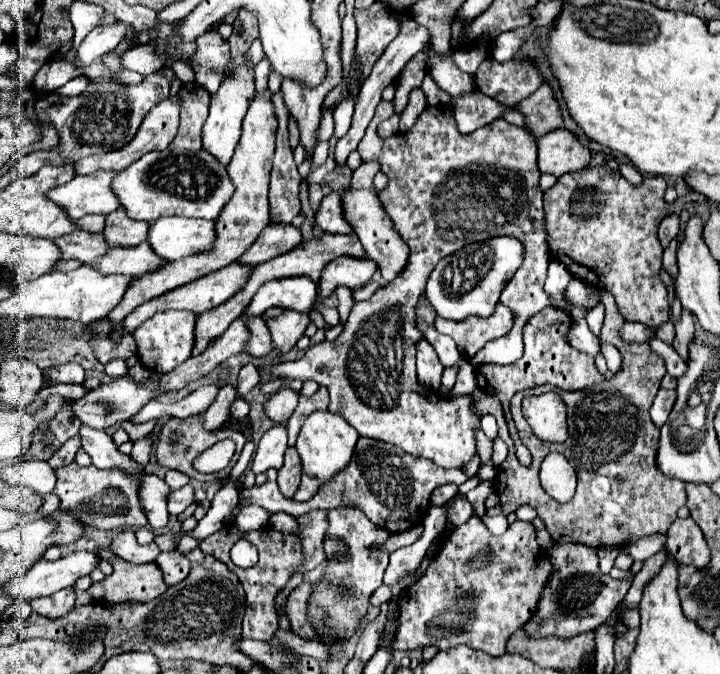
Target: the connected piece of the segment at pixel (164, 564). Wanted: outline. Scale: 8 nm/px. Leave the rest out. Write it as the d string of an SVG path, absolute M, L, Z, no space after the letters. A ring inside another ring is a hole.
M174 550L174 552L162 552L158 556L156 564L164 572L164 582L168 586L174 586L174 584L182 582L188 576L188 572L190 572L188 558L184 554L180 554L178 550Z

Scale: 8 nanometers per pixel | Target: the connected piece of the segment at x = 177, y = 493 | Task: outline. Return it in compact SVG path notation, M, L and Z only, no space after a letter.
M186 484L186 486L178 488L178 490L170 490L166 502L168 502L168 512L172 516L178 516L188 504L194 502L194 490L192 490L192 486Z

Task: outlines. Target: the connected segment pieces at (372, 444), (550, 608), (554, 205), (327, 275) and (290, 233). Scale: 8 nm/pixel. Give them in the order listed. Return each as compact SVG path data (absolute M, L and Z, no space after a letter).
M360 436L350 464L342 472L338 472L338 476L334 476L330 484L324 484L324 488L320 488L320 492L312 500L308 502L286 500L280 494L276 482L266 482L262 486L242 490L240 504L258 504L272 514L286 512L290 516L300 516L310 510L330 510L330 508L336 508L338 504L352 504L360 508L372 524L394 534L394 532L404 532L404 530L410 530L412 526L422 524L430 508L430 494L434 488L448 482L462 484L466 480L468 476L461 469L444 470L426 458L402 452L394 444Z
M554 544L548 552L550 552L550 560L554 560L554 568L558 568L558 572L554 572L554 576L550 576L550 584L546 584L546 588L542 590L542 600L538 602L538 612L534 614L534 620L530 620L530 624L524 624L520 630L526 632L526 636L558 636L558 638L568 638L568 636L576 636L582 632L594 632L600 624L604 624L610 616L612 610L624 600L630 582L628 580L606 580L606 574L602 574L598 570L598 557L594 552L590 552L592 548L582 546L582 544Z
M594 166L560 176L544 194L550 258L564 264L574 278L608 290L624 320L642 322L652 332L670 320L668 288L658 276L662 246L656 232L662 218L678 214L682 206L666 204L664 190L666 180L662 176L646 176L640 186L632 186L618 172Z
M350 256L332 260L322 270L322 276L318 282L320 292L312 304L312 310L316 310L318 304L322 304L328 296L332 296L338 286L346 286L350 290L362 288L366 282L370 282L370 278L374 276L376 270L378 270L378 266L372 260L356 260Z
M268 224L262 230L262 236L238 258L242 264L258 264L280 254L290 252L302 242L302 234L292 224Z

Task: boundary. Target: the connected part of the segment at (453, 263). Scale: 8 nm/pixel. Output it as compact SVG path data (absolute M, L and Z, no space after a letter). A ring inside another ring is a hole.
M496 236L486 242L476 242L476 244L468 244L466 248L460 248L460 252L442 258L436 264L434 272L430 272L424 290L428 304L434 308L438 316L450 320L466 320L470 316L492 316L500 300L500 292L504 290L506 282L514 276L514 272L520 268L522 256L524 256L524 248L512 236ZM450 268L454 268L454 272L460 268L460 276L464 280L474 282L474 286L466 294L450 294L450 286L452 286L452 276L448 274Z

